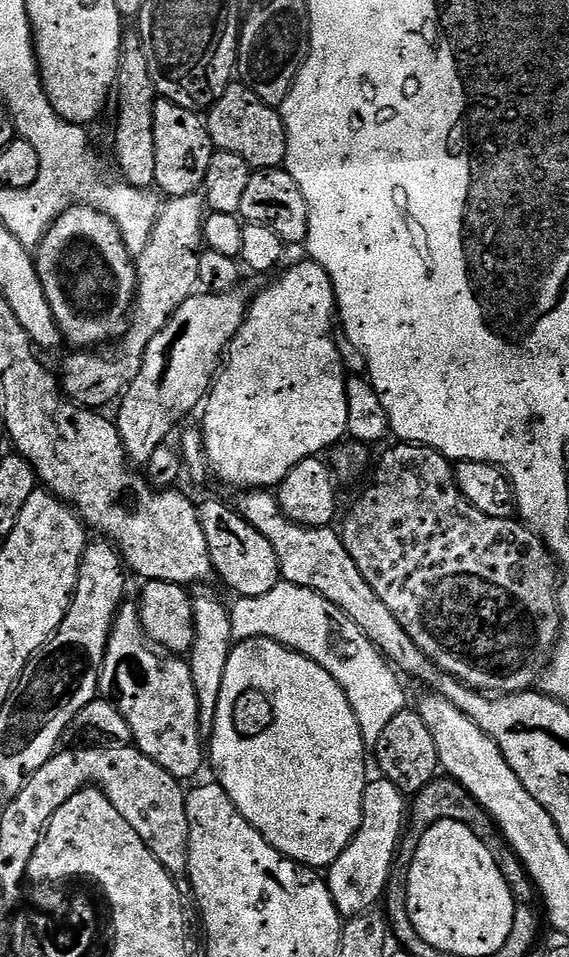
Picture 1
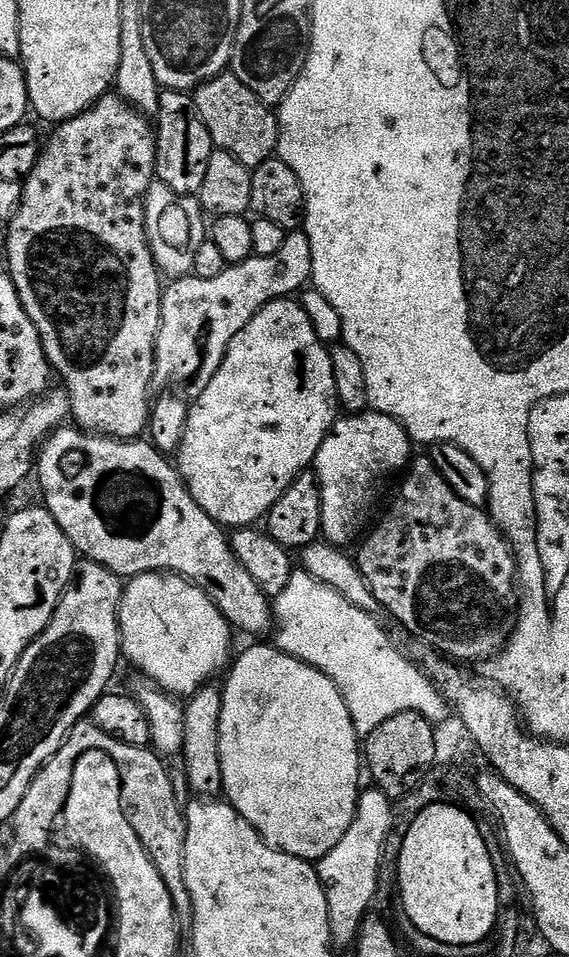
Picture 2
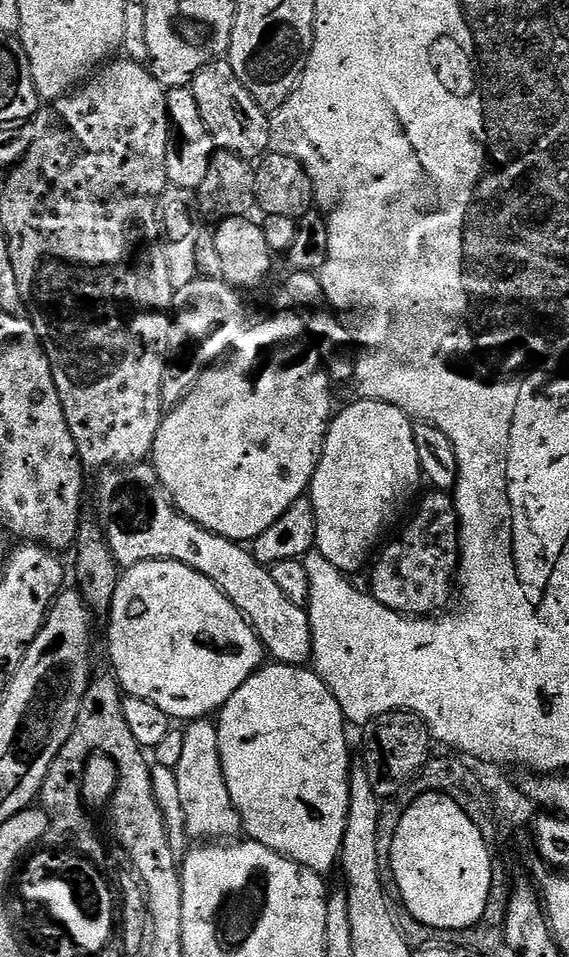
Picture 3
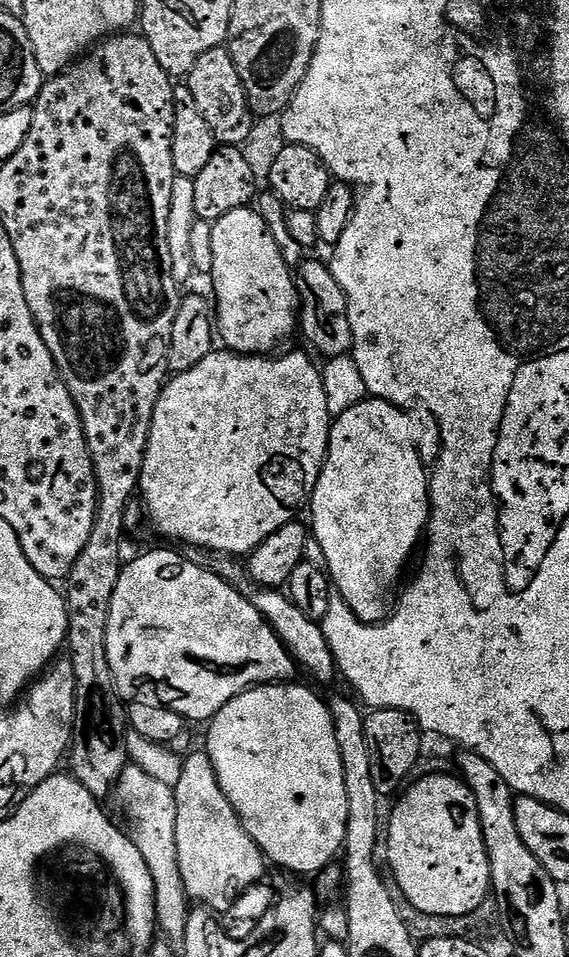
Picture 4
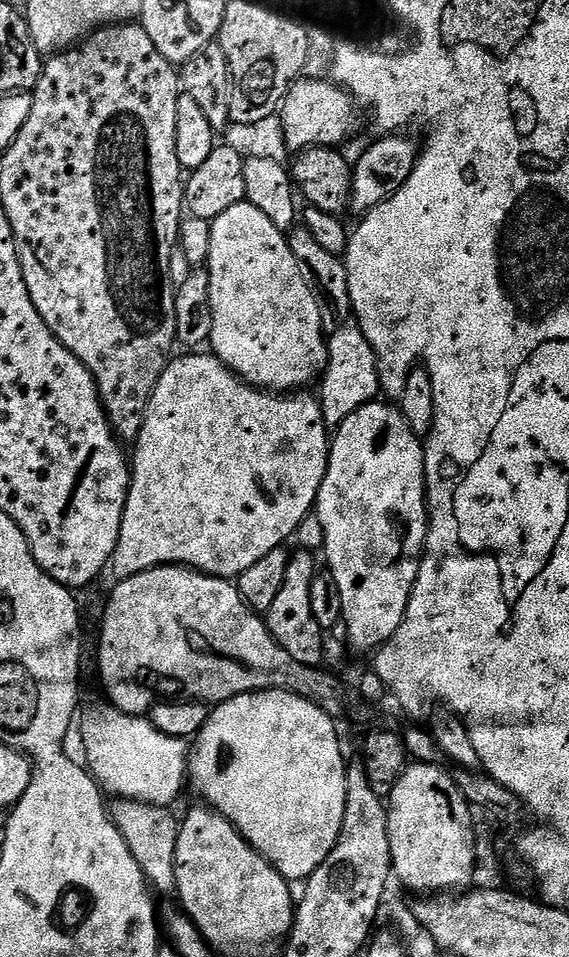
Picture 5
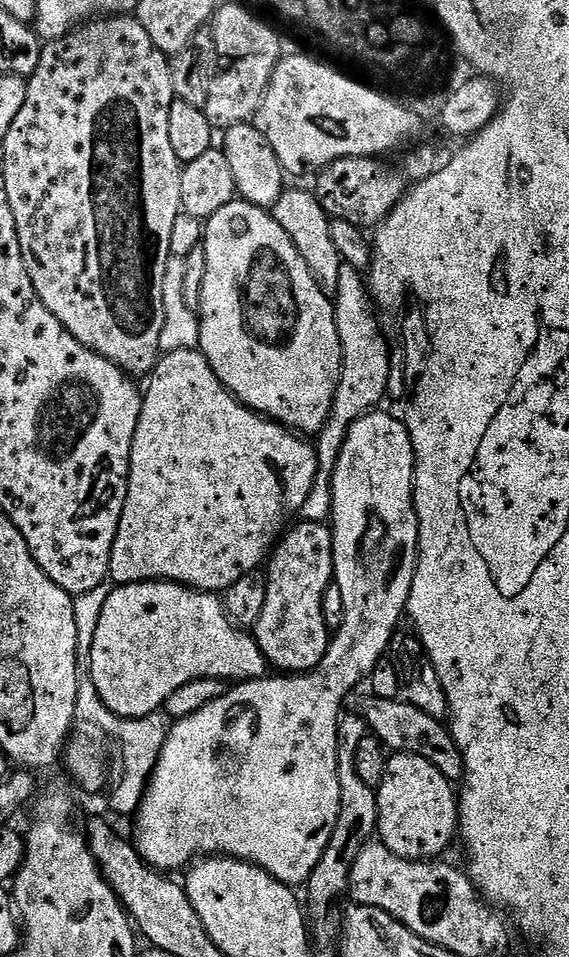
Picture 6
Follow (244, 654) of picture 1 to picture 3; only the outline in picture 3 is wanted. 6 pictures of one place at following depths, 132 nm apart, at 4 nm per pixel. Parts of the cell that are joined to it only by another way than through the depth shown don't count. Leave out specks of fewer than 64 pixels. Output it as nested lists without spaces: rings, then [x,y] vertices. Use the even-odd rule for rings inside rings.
[[[265,663],[252,675],[234,694],[225,702],[224,707],[218,713],[218,750],[222,758],[222,770],[226,774],[226,786],[230,790],[230,798],[240,815],[240,823],[243,831],[253,840],[257,840],[262,846],[306,866],[310,870],[321,874],[328,874],[331,868],[337,867],[342,842],[346,834],[346,822],[348,821],[348,807],[350,806],[350,786],[348,785],[348,736],[344,733],[346,721],[344,712],[338,706],[332,691],[326,687],[323,680],[316,675],[315,671],[304,666],[294,664]]]

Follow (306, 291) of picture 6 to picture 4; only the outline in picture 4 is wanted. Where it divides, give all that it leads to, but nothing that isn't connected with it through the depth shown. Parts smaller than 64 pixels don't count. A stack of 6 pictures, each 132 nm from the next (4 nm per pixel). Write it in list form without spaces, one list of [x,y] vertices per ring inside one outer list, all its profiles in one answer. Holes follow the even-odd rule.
[[[249,206],[246,208],[239,208],[238,210],[230,210],[230,214],[226,214],[222,218],[218,218],[212,225],[212,233],[214,234],[214,266],[210,273],[212,279],[212,288],[216,291],[216,300],[214,296],[214,320],[218,325],[218,336],[222,341],[224,340],[223,347],[225,349],[238,352],[241,356],[259,356],[261,354],[268,354],[273,351],[272,348],[279,340],[284,340],[293,331],[294,333],[298,328],[298,313],[301,309],[300,298],[296,295],[296,281],[294,279],[294,272],[291,267],[288,267],[286,262],[283,261],[282,253],[278,250],[278,245],[271,232],[268,229],[266,221],[260,217],[259,212],[255,207]]]

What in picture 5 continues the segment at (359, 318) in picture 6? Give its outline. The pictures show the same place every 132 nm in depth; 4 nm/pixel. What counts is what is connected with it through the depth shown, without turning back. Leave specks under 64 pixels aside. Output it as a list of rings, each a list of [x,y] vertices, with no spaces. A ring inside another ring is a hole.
[[[349,320],[336,332],[331,333],[328,341],[328,360],[322,373],[318,399],[323,412],[324,423],[330,428],[340,426],[354,410],[371,403],[381,391],[380,375],[377,372],[376,355],[367,342],[361,328]]]

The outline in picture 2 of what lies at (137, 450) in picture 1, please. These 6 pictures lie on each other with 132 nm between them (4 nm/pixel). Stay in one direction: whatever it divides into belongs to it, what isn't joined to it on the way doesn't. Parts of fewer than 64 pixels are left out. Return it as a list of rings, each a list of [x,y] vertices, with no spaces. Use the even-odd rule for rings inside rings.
[[[292,230],[282,242],[282,250],[273,256],[257,256],[255,254],[239,264],[225,268],[218,278],[198,278],[191,274],[171,281],[172,284],[163,289],[160,297],[160,329],[156,339],[156,365],[152,375],[153,385],[160,390],[176,390],[179,384],[188,384],[196,375],[200,375],[199,383],[208,384],[210,378],[222,366],[224,356],[228,353],[230,342],[267,304],[275,300],[292,298],[297,295],[312,279],[312,255],[308,235],[303,230]]]

